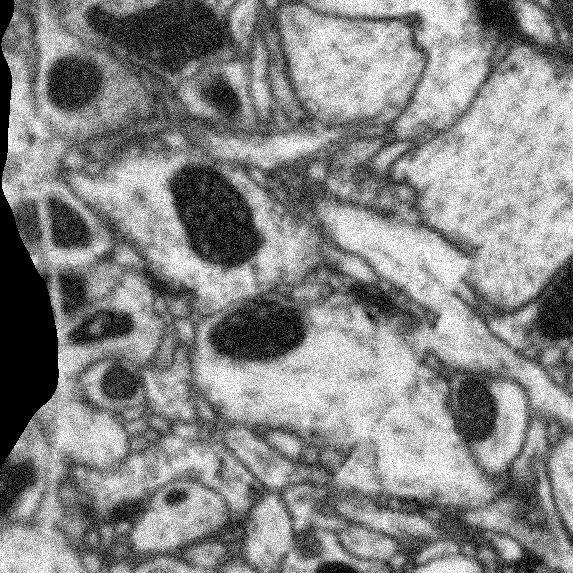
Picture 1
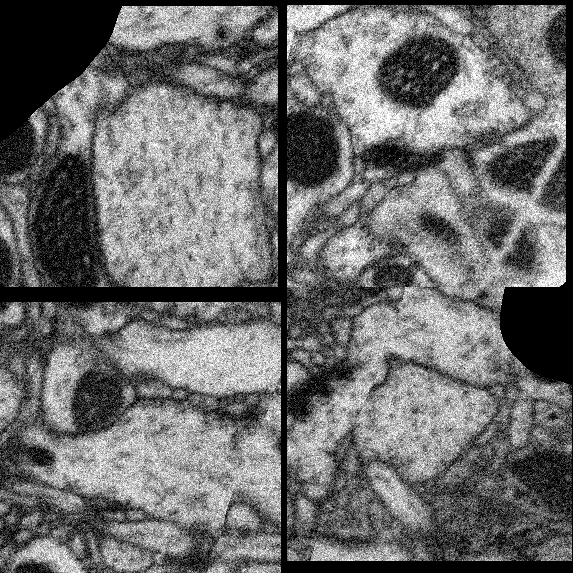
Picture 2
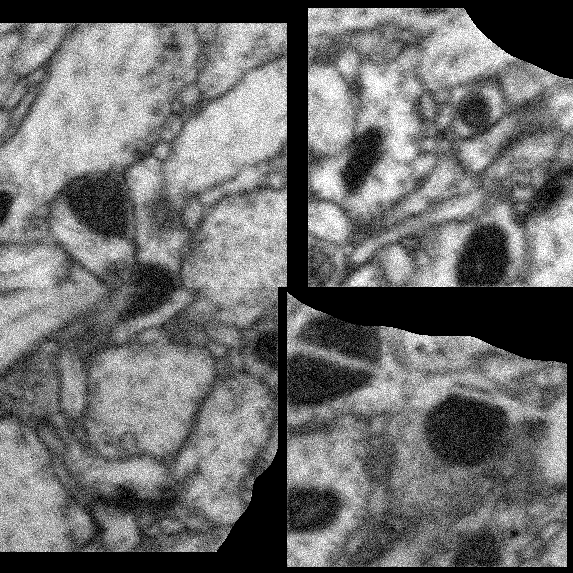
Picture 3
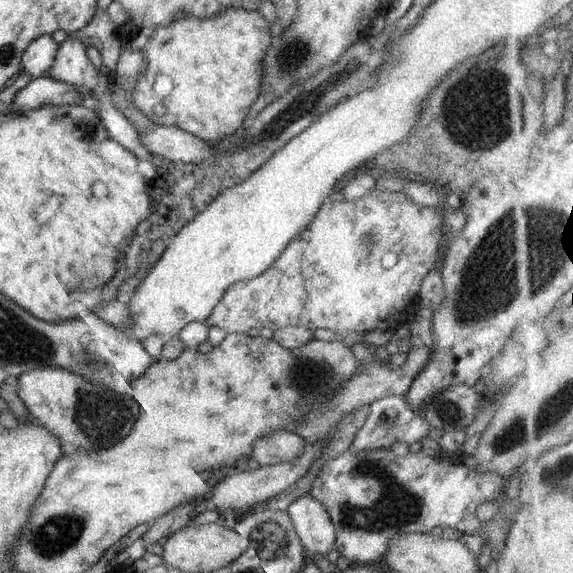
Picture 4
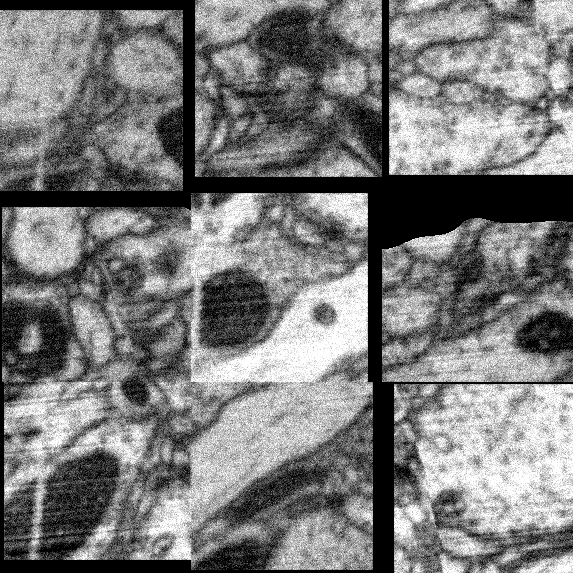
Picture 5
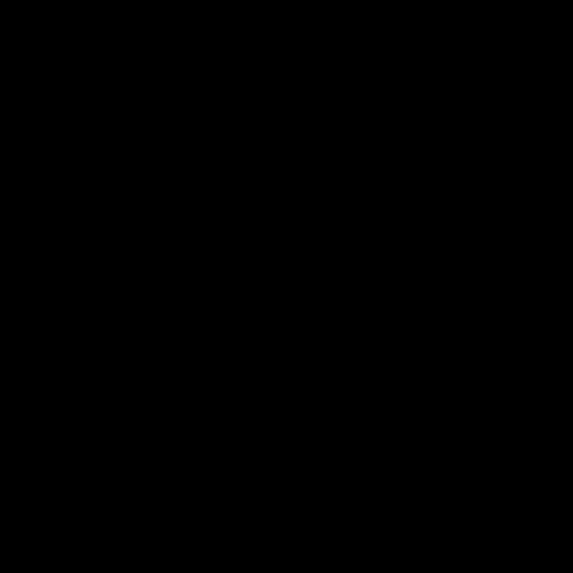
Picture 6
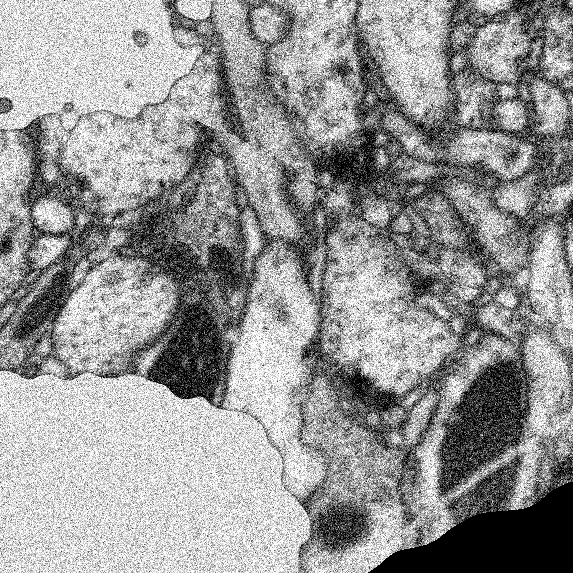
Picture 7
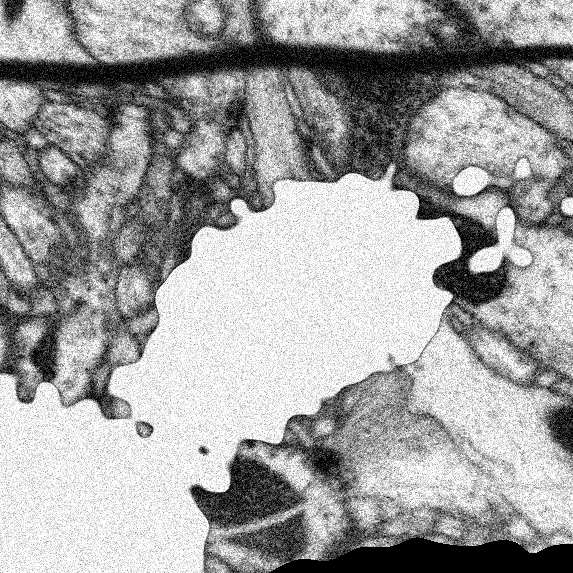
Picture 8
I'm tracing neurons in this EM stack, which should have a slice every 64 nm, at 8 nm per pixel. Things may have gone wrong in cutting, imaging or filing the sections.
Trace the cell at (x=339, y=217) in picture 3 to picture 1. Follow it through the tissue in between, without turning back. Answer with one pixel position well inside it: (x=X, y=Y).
(x=270, y=535)

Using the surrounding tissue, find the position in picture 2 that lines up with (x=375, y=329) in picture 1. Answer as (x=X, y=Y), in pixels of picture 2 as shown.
(x=211, y=439)

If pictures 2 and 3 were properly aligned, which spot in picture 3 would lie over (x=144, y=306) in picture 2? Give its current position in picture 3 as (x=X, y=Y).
(x=190, y=238)

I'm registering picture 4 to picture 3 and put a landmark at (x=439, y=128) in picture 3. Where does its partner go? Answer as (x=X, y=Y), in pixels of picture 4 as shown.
(x=433, y=446)

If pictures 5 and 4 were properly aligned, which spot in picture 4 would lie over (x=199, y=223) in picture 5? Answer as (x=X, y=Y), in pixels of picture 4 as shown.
(x=522, y=191)

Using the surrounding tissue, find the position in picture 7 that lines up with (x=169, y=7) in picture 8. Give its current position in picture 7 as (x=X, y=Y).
(x=280, y=2)

